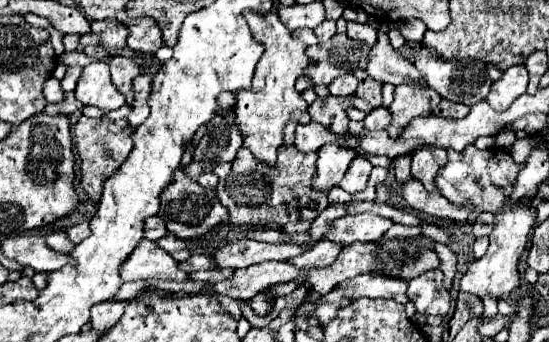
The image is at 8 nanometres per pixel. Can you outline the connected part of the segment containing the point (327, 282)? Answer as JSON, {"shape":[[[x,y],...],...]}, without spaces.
{"shape":[[[417,236],[417,238],[401,238],[401,240],[391,240],[391,238],[381,238],[373,244],[347,244],[335,260],[335,264],[327,268],[313,268],[307,272],[307,282],[313,286],[317,296],[323,296],[333,290],[337,284],[341,284],[347,278],[353,278],[357,274],[383,274],[399,280],[411,280],[415,276],[421,276],[423,272],[439,268],[439,256],[431,252],[435,248],[433,240],[427,240],[427,236]]]}

